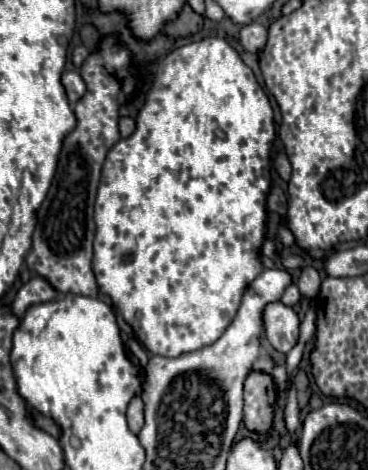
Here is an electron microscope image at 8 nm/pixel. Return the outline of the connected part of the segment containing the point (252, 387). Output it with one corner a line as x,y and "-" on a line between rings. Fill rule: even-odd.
251,371
243,387
243,423
253,433
269,433
273,427
273,405
277,401
277,387
269,373

